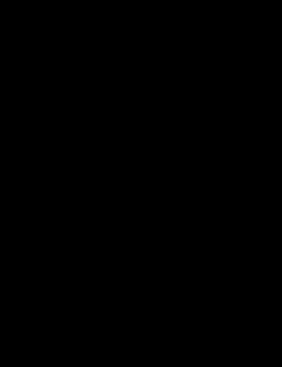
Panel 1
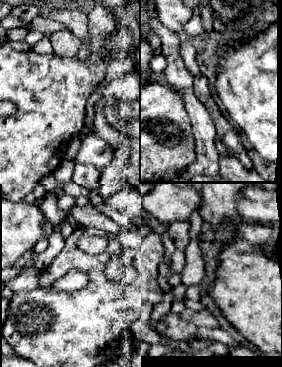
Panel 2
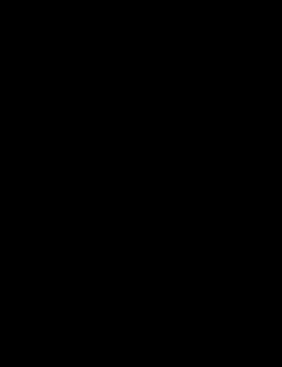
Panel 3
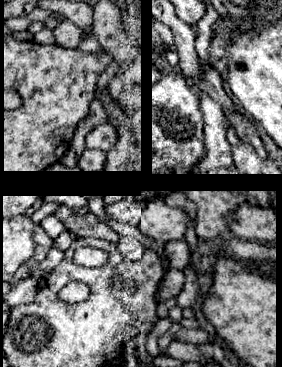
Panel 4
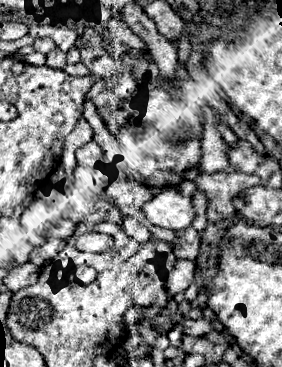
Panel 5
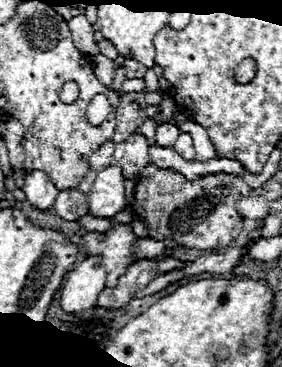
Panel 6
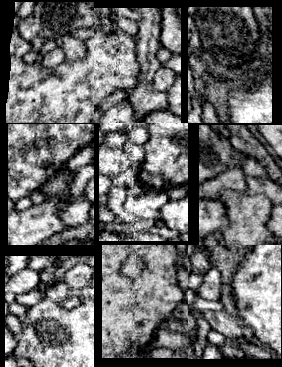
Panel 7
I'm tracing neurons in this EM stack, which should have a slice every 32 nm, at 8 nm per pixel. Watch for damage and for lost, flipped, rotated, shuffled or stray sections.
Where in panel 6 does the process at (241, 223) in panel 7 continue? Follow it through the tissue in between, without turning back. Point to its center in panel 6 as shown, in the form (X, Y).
(115, 246)

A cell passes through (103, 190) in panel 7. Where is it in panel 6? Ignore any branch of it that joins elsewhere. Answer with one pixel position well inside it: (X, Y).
(166, 133)

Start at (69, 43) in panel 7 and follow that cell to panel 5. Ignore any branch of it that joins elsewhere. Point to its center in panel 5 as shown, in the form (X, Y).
(57, 61)

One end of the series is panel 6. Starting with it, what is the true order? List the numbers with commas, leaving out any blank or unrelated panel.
6, 5, 4, 2, 7

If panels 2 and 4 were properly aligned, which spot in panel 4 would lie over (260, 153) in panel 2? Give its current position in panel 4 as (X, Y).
(278, 145)

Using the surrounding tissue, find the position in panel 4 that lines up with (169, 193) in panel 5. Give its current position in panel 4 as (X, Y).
(156, 203)

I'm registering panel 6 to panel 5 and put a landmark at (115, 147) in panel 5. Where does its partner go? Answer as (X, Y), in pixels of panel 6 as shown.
(187, 178)

